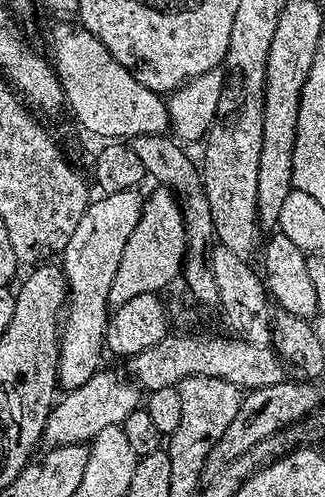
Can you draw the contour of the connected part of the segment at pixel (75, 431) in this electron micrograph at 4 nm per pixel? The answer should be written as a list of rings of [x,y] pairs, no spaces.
[[[100,370],[85,382],[85,386],[70,389],[67,396],[58,401],[51,409],[49,418],[45,422],[42,443],[47,448],[56,448],[66,444],[87,444],[101,430],[108,426],[120,426],[135,408],[140,407],[141,392],[130,379],[122,380],[115,372]]]

